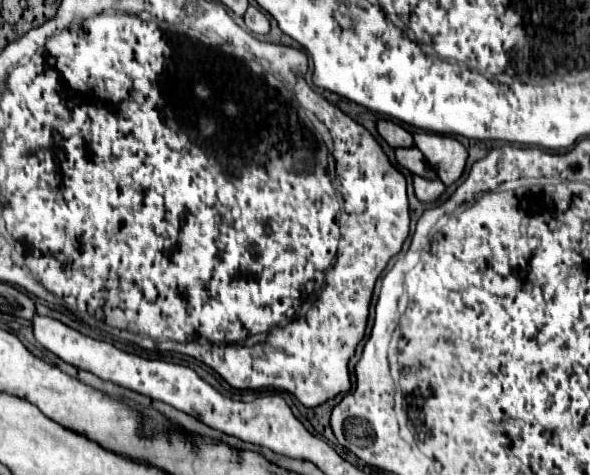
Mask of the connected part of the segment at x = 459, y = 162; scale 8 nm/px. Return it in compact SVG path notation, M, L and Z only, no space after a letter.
M421 131L413 133L413 141L445 185L451 185L461 177L467 161L467 151L457 139Z

